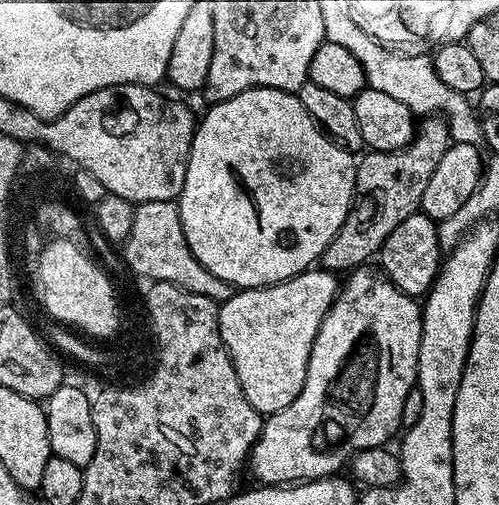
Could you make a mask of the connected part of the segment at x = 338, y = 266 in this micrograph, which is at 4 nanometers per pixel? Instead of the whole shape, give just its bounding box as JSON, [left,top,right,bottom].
[319,118,450,274]

